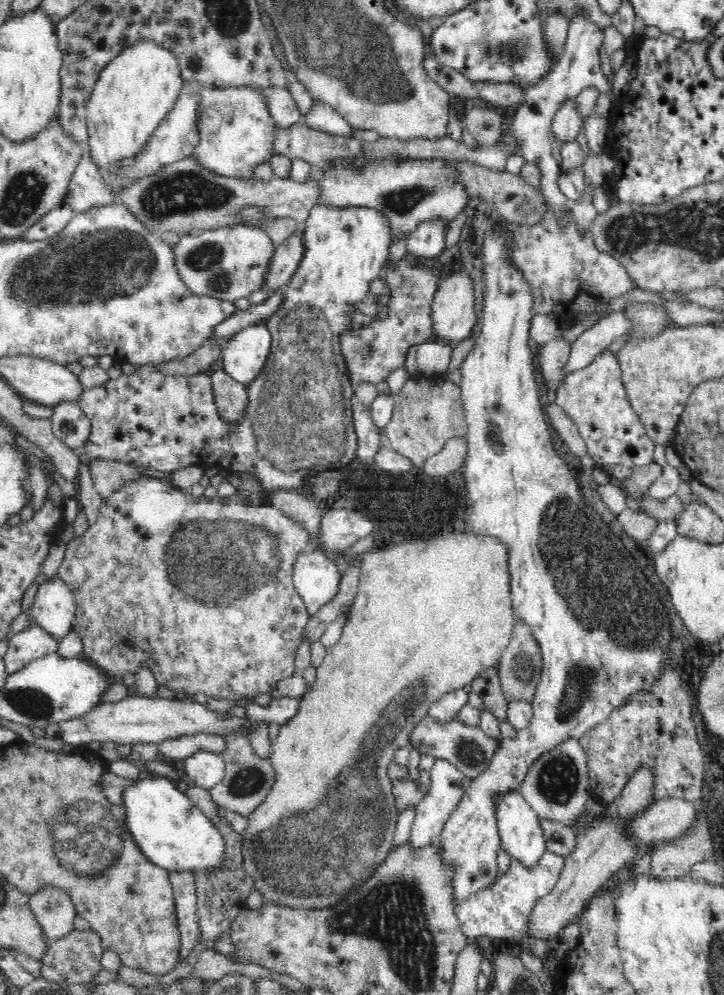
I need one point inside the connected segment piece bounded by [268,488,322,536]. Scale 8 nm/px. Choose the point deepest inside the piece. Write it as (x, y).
(290, 502)

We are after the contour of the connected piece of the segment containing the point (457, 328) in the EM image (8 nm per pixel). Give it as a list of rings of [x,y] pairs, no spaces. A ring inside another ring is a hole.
[[[454,273],[438,284],[438,290],[433,294],[429,304],[431,330],[434,330],[435,340],[444,343],[451,349],[460,346],[470,337],[476,324],[476,306],[474,305],[472,280],[466,273]]]

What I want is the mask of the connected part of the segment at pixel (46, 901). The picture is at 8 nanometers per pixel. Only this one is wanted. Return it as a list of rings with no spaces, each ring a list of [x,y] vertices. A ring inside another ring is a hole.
[[[46,887],[42,892],[37,892],[29,897],[29,906],[40,921],[46,932],[49,941],[56,940],[62,936],[66,936],[74,929],[73,918],[76,916],[74,907],[72,906],[69,896],[61,890],[54,887]]]

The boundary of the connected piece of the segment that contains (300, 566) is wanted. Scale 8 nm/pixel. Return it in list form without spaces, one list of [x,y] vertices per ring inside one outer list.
[[[298,552],[293,562],[293,586],[302,598],[310,616],[338,596],[342,572],[334,557],[309,552]]]

